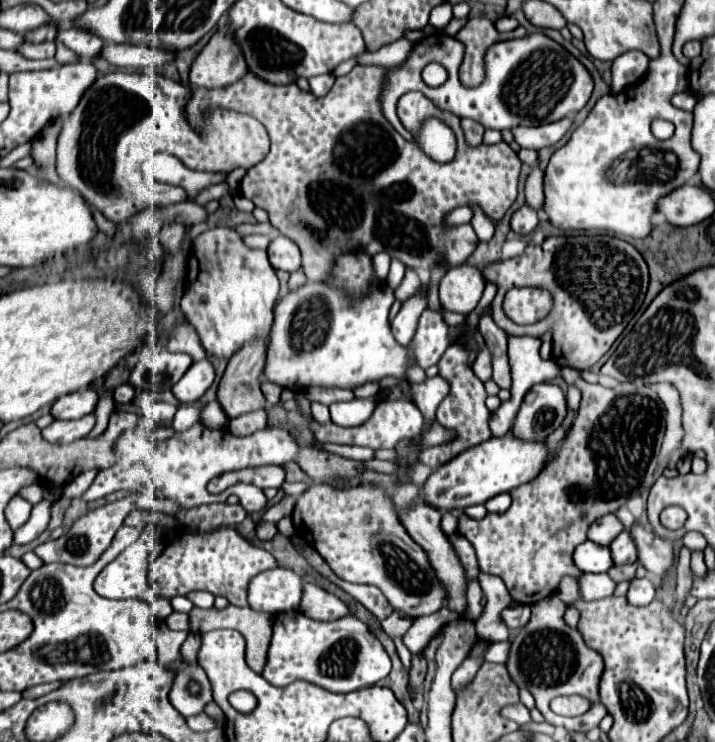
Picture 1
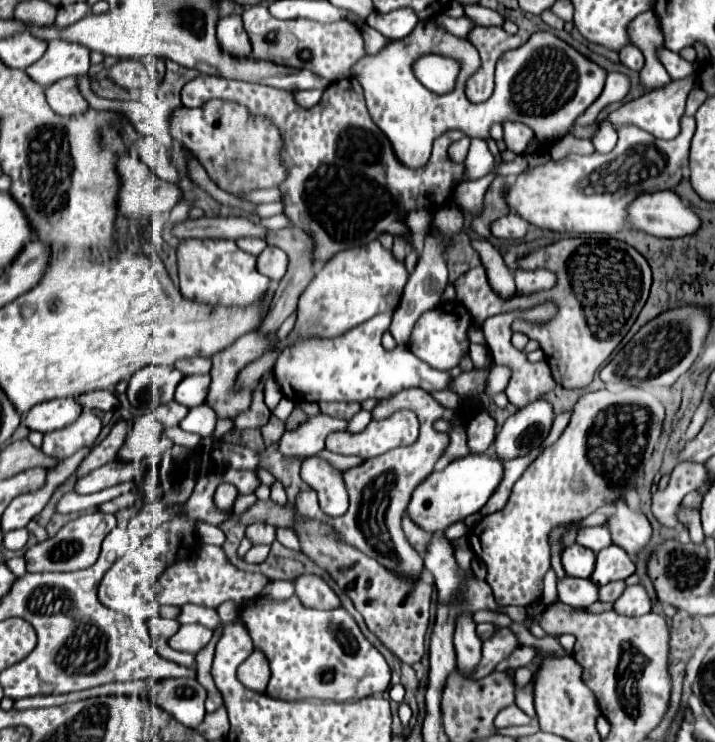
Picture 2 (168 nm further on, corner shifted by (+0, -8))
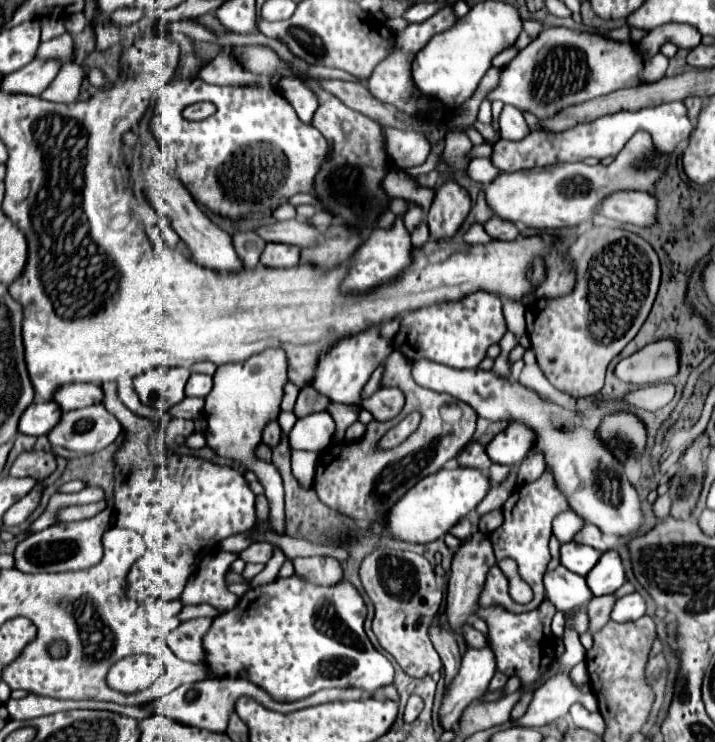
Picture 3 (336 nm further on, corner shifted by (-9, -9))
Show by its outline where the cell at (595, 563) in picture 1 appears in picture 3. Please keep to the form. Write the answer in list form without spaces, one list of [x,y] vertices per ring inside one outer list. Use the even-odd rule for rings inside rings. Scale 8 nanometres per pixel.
[[[577,542],[561,544],[561,564],[571,572],[587,576],[591,568],[597,564],[597,560],[599,560],[599,554],[591,546],[583,546]]]

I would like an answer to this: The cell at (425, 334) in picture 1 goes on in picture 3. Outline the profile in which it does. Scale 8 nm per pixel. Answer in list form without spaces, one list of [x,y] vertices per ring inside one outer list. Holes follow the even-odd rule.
[[[475,292],[461,302],[447,302],[403,314],[401,326],[393,336],[393,350],[403,352],[411,362],[427,358],[451,368],[477,368],[487,356],[487,348],[497,344],[507,332],[501,300],[495,294]]]

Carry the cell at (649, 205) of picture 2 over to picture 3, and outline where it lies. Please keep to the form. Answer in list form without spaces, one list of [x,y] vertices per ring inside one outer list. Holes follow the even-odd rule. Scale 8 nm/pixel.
[[[619,190],[599,204],[599,214],[621,224],[629,222],[637,226],[651,226],[655,224],[657,200],[649,192]]]

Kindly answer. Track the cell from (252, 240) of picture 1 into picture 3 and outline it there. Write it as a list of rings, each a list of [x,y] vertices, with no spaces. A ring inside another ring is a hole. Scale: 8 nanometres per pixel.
[[[237,232],[233,236],[233,248],[247,268],[255,268],[265,248],[265,240],[255,236],[255,232]]]

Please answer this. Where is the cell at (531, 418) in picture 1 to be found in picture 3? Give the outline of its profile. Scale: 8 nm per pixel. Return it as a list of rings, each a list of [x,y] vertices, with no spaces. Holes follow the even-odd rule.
[[[513,422],[485,446],[485,452],[495,464],[515,466],[527,458],[533,444],[535,444],[535,434],[527,426]]]

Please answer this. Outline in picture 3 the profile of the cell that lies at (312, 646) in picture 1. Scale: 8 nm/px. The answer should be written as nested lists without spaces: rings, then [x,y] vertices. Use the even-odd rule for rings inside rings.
[[[297,572],[289,578],[277,576],[269,584],[249,588],[239,598],[235,608],[215,616],[207,636],[203,636],[205,664],[213,676],[245,678],[267,690],[273,700],[279,702],[295,702],[323,688],[361,688],[371,694],[387,684],[393,684],[395,672],[391,662],[369,642],[363,630],[365,616],[367,606],[361,594],[345,578],[333,586],[319,586],[303,580]]]

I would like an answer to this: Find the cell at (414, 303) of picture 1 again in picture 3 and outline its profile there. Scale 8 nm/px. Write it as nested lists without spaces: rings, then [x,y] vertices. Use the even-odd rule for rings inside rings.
[[[443,182],[435,194],[433,206],[427,216],[431,238],[433,240],[453,238],[469,210],[471,210],[469,192],[455,182]]]

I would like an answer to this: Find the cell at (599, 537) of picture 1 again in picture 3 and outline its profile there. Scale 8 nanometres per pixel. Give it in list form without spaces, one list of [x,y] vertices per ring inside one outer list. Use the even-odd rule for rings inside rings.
[[[589,522],[583,524],[583,528],[575,534],[575,542],[577,544],[587,544],[593,546],[597,550],[607,550],[607,544],[601,540],[601,530]]]

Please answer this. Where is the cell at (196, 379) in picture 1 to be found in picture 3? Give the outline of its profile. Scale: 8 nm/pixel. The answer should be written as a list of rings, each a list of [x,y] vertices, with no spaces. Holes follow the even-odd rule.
[[[191,374],[185,386],[185,394],[187,396],[197,396],[197,398],[205,398],[213,388],[213,378],[207,374]]]

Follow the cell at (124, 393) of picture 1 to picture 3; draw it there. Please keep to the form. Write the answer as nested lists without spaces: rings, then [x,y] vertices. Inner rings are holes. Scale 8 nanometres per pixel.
[[[67,384],[67,388],[59,388],[59,392],[53,396],[53,402],[57,402],[63,412],[97,404],[101,400],[103,390],[97,384]]]

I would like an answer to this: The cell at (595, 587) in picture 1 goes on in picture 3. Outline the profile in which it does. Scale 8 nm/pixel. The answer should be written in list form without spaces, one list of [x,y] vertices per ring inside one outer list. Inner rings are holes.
[[[561,564],[555,570],[545,572],[543,584],[545,584],[547,598],[555,604],[557,610],[563,612],[575,606],[585,606],[593,598],[585,578],[563,568]]]

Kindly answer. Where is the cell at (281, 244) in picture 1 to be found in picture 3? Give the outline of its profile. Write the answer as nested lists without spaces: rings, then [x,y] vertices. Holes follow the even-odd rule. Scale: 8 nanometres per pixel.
[[[269,242],[265,244],[265,250],[261,254],[261,264],[269,268],[291,268],[299,264],[299,252],[299,246]]]

